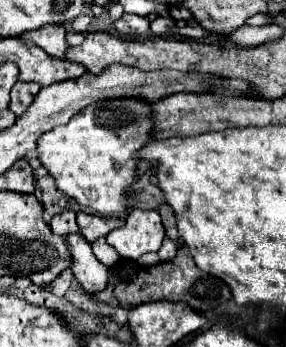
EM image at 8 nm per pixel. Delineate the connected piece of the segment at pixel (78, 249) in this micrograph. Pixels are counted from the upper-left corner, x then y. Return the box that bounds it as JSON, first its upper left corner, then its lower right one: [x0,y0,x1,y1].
[66,233,108,293]

